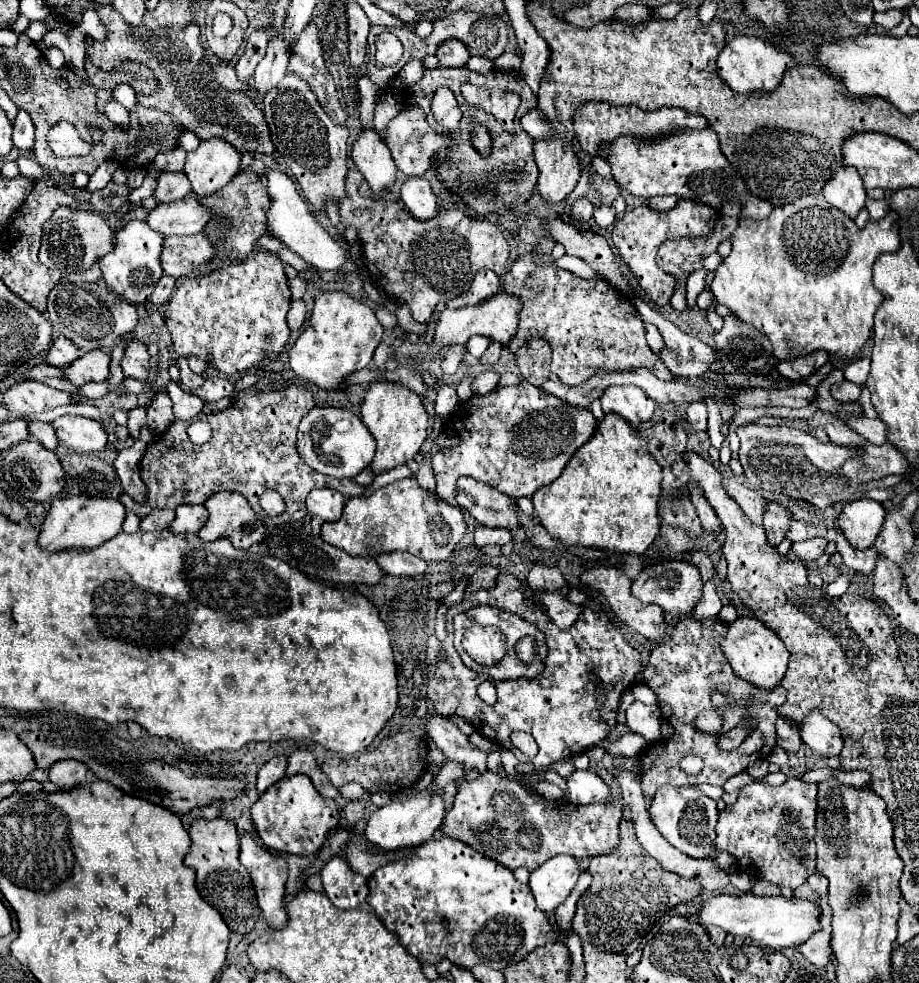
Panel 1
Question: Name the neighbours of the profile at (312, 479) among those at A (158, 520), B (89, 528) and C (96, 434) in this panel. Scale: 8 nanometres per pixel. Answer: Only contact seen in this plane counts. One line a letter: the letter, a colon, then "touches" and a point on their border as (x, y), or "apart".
A: touches (156, 509)
B: touches (122, 503)
C: apart

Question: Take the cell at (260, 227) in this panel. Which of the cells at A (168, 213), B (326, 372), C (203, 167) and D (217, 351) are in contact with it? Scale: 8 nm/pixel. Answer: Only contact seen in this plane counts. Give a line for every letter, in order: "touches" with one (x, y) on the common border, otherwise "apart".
A: touches (205, 209)
B: apart
C: touches (218, 190)
D: touches (249, 256)

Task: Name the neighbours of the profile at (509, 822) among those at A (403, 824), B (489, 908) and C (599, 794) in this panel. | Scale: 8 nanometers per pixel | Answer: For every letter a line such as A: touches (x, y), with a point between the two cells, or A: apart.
A: touches (442, 821)
B: touches (478, 851)
C: touches (589, 804)

